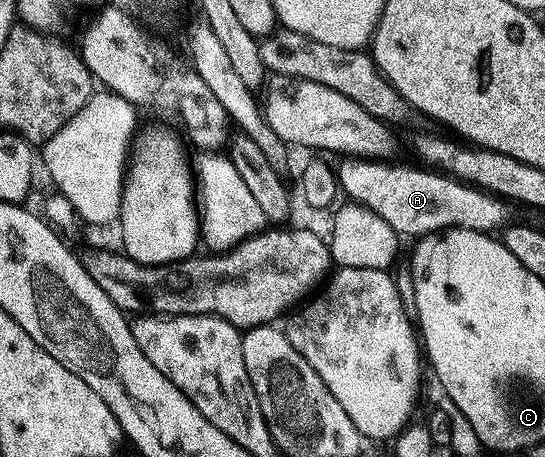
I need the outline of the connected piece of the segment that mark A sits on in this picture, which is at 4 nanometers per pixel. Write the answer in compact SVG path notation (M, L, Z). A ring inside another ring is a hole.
M348 158L338 168L339 187L353 204L369 208L390 225L401 238L434 236L454 228L500 234L513 223L512 212L504 200L473 188L447 174L403 168L397 162Z

